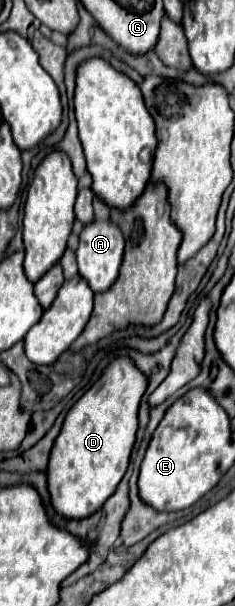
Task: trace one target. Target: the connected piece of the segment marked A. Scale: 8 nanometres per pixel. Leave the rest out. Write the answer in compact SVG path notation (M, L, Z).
M94 219L94 221L84 225L84 229L80 233L80 245L76 249L78 271L88 281L88 285L94 293L106 291L116 281L118 269L120 269L120 263L122 263L122 253L124 253L124 237L112 221Z

